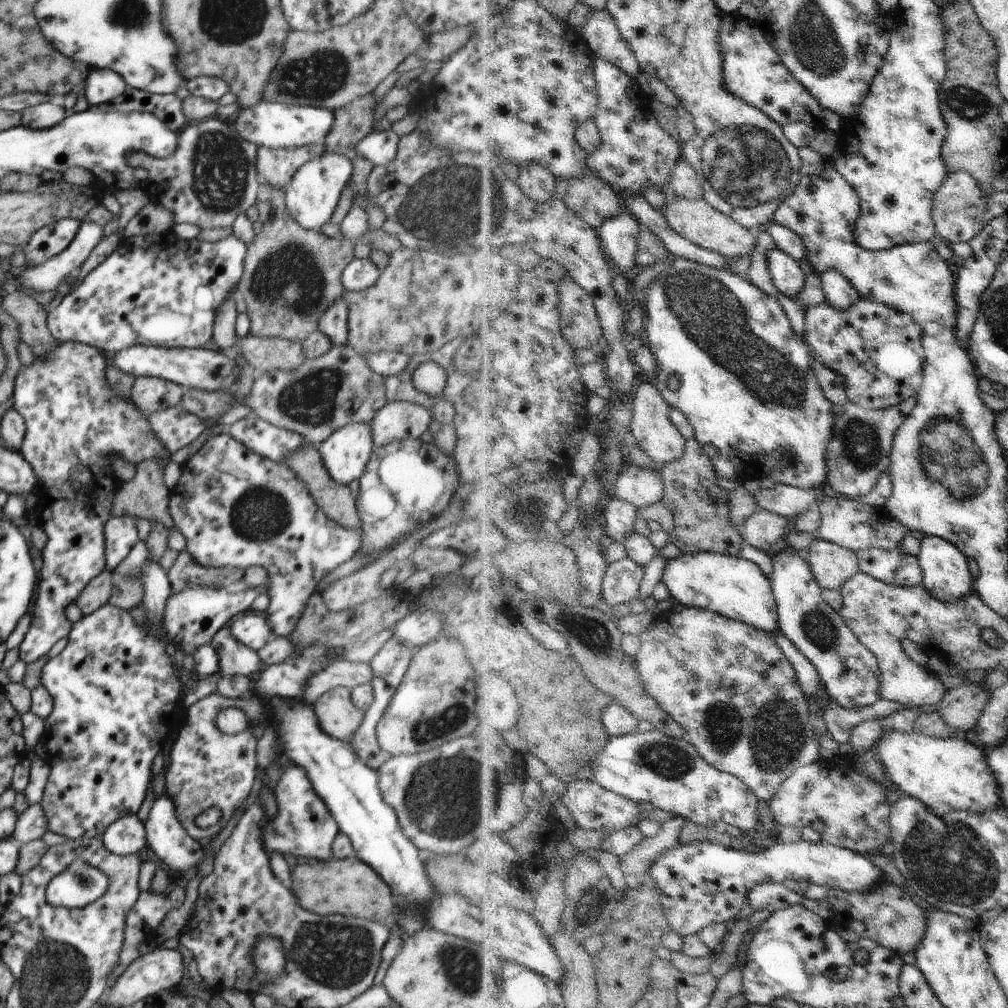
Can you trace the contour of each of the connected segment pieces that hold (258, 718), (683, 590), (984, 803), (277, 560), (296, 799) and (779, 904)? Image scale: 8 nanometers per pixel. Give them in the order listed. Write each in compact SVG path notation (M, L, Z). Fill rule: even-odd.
M217 693L201 699L188 708L187 720L174 740L165 788L172 798L179 822L192 839L199 841L203 838L214 838L252 794L252 787L256 782L256 736L250 723L262 722L266 708L267 703L251 694L240 699L230 699ZM228 708L238 708L244 712L248 720L245 732L228 735L216 727L218 714ZM212 806L218 806L222 810L222 819L213 828L200 830L194 825L194 818Z
M714 552L684 554L681 558L668 560L662 581L686 608L715 611L774 636L783 632L773 581L756 562Z
M893 728L883 734L875 746L877 758L883 763L886 773L891 775L894 786L909 796L922 800L936 815L944 815L955 809L986 813L996 807L1004 807L1003 799L999 798L1000 783L987 766L988 751L982 752L980 748L967 742L963 735L938 739L916 732L907 734Z
M228 432L214 436L204 443L202 448L185 462L182 466L182 475L176 486L170 490L169 494L169 514L172 515L172 520L177 530L186 538L187 548L185 549L190 557L195 561L196 565L208 568L250 568L262 567L269 576L270 606L268 606L267 622L271 627L275 636L288 637L294 630L296 623L302 616L302 613L307 605L310 596L316 592L314 587L319 580L326 576L330 571L334 570L340 564L352 558L356 552L361 550L364 543L365 535L361 528L348 529L337 524L334 520L328 518L326 514L316 505L316 502L311 498L306 484L296 476L296 474L283 464L282 462L274 463L272 460L263 458L257 453L251 452L247 447L240 445Z
M292 766L282 774L282 780L275 789L278 804L278 813L274 820L267 820L261 831L263 846L267 854L274 852L315 858L319 861L327 861L332 858L332 844L339 834L337 823L328 811L326 804L316 796L306 770L300 766Z
M770 882L759 885L750 895L748 904L754 911L767 910L772 913L788 909L789 907L802 903L806 894L792 892L782 883Z

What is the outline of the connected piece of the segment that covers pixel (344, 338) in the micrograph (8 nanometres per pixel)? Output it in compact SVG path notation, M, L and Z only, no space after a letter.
M343 296L325 311L320 318L319 330L330 340L332 346L343 346L348 341L348 310Z

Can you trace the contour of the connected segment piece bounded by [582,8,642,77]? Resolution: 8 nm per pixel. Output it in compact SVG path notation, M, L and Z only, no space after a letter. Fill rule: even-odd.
M608 8L592 10L592 17L582 28L583 38L597 57L610 60L634 77L640 74L641 63L636 52Z

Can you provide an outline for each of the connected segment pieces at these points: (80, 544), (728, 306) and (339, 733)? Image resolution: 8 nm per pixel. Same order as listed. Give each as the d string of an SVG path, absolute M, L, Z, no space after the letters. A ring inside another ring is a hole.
M57 342L55 352L48 359L35 359L32 365L22 366L14 386L14 409L24 418L25 436L18 450L30 464L42 490L41 501L34 508L37 526L47 535L42 550L44 566L38 578L38 592L34 602L34 614L30 630L22 640L18 650L25 664L36 662L62 638L68 637L71 622L64 610L81 594L88 582L99 576L105 567L105 541L103 529L112 517L111 507L114 496L121 483L115 478L107 457L120 454L126 460L136 464L147 459L159 460L160 456L169 458L170 454L151 432L147 416L128 399L117 396L105 378L109 360L106 354L93 347L76 342Z
M683 257L678 258L677 262L647 289L646 299L646 329L652 351L660 362L657 386L668 402L674 407L680 408L687 415L688 420L696 430L695 437L697 440L700 440L704 445L715 445L720 450L720 456L715 459L718 475L726 479L736 480L740 482L740 485L752 480L752 478L764 480L767 476L771 476L779 483L807 490L814 489L820 492L824 485L828 486L830 463L827 462L827 455L830 453L830 444L835 438L835 423L841 412L828 400L828 396L824 396L822 384L820 384L820 380L814 372L814 349L806 340L806 336L804 340L800 340L796 336L792 320L786 314L780 300L766 294L764 290L760 290L758 286L754 286L748 278L742 278L740 274L711 268L706 264ZM674 375L680 376L680 388L678 390L670 388L670 378Z
M337 687L322 694L313 704L319 728L331 738L348 741L363 722L365 712L354 707L351 692Z

